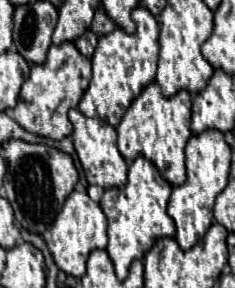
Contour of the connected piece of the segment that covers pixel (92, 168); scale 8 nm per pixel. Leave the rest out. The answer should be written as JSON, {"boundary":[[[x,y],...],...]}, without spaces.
{"boundary":[[[72,109],[68,113],[68,117],[70,117],[70,123],[74,127],[72,139],[74,139],[74,147],[76,147],[80,163],[82,163],[84,175],[88,179],[88,185],[98,185],[102,189],[112,189],[112,187],[122,189],[126,185],[128,163],[126,163],[126,159],[120,155],[120,151],[116,147],[116,131],[114,131],[114,127],[106,125],[102,119],[96,119],[96,117],[88,119],[78,109]]]}

